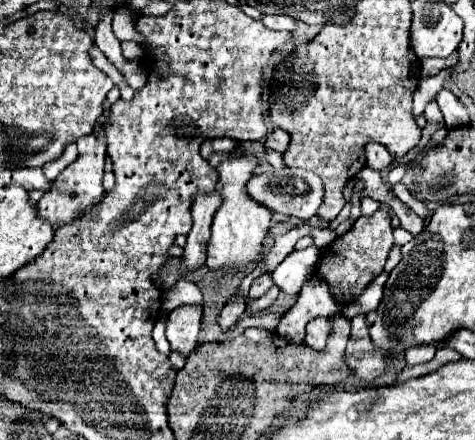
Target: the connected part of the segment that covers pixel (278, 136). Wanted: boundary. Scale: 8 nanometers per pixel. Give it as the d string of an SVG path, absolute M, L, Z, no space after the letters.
M275 128L275 130L267 136L267 140L265 140L265 146L267 146L267 148L273 148L273 150L277 150L277 152L285 152L287 144L289 144L289 134L287 134L285 130L281 130L281 128Z

